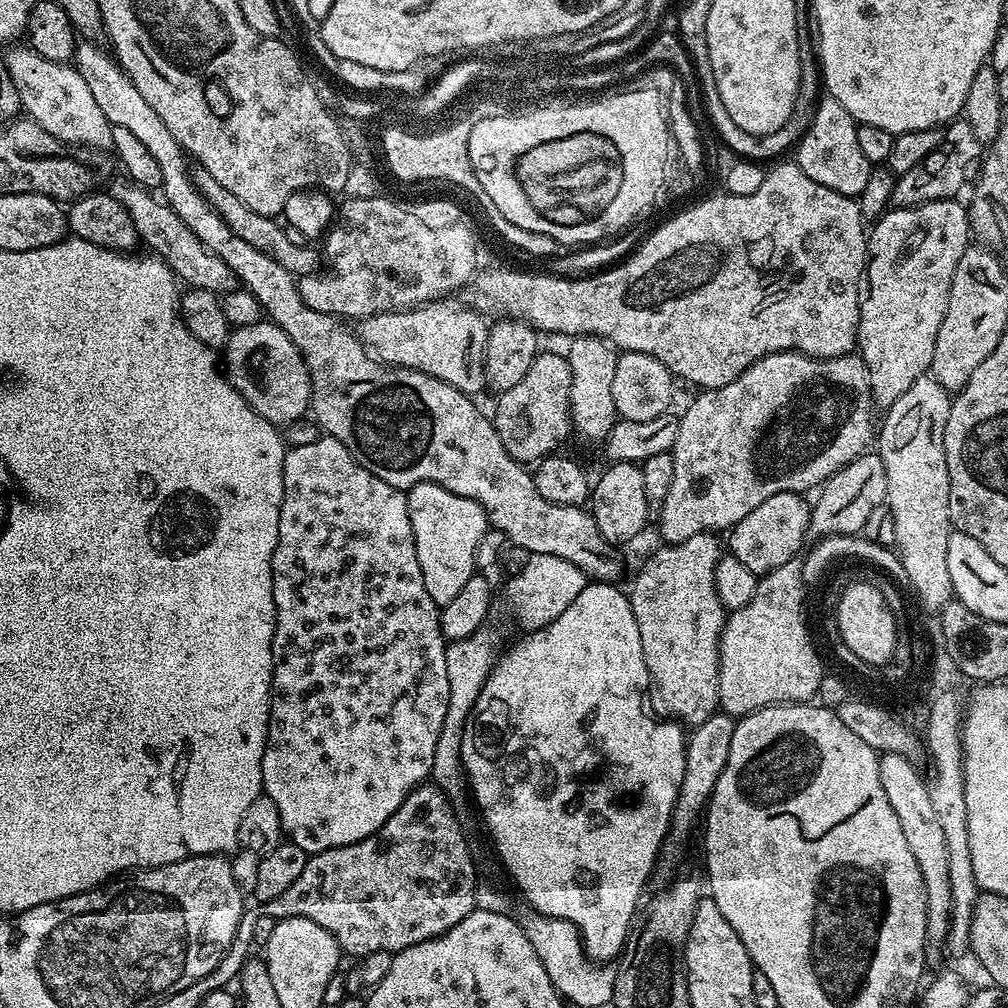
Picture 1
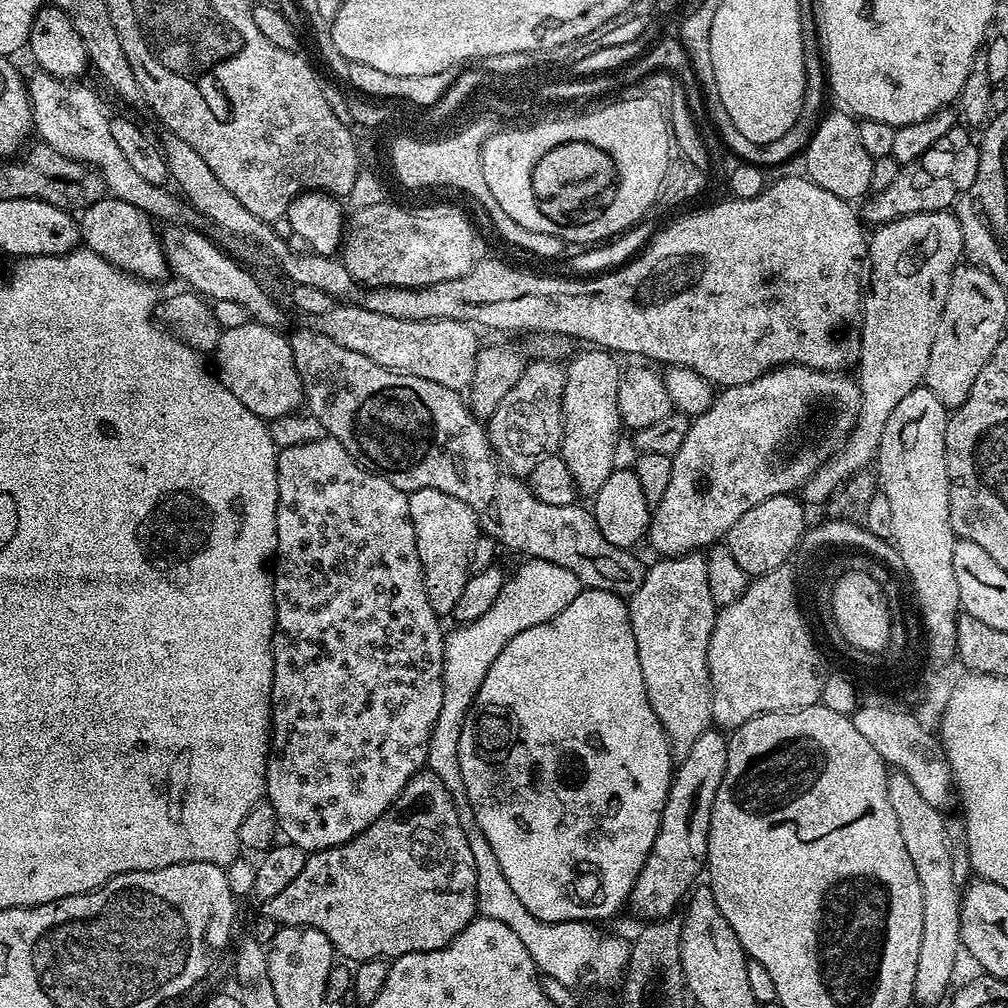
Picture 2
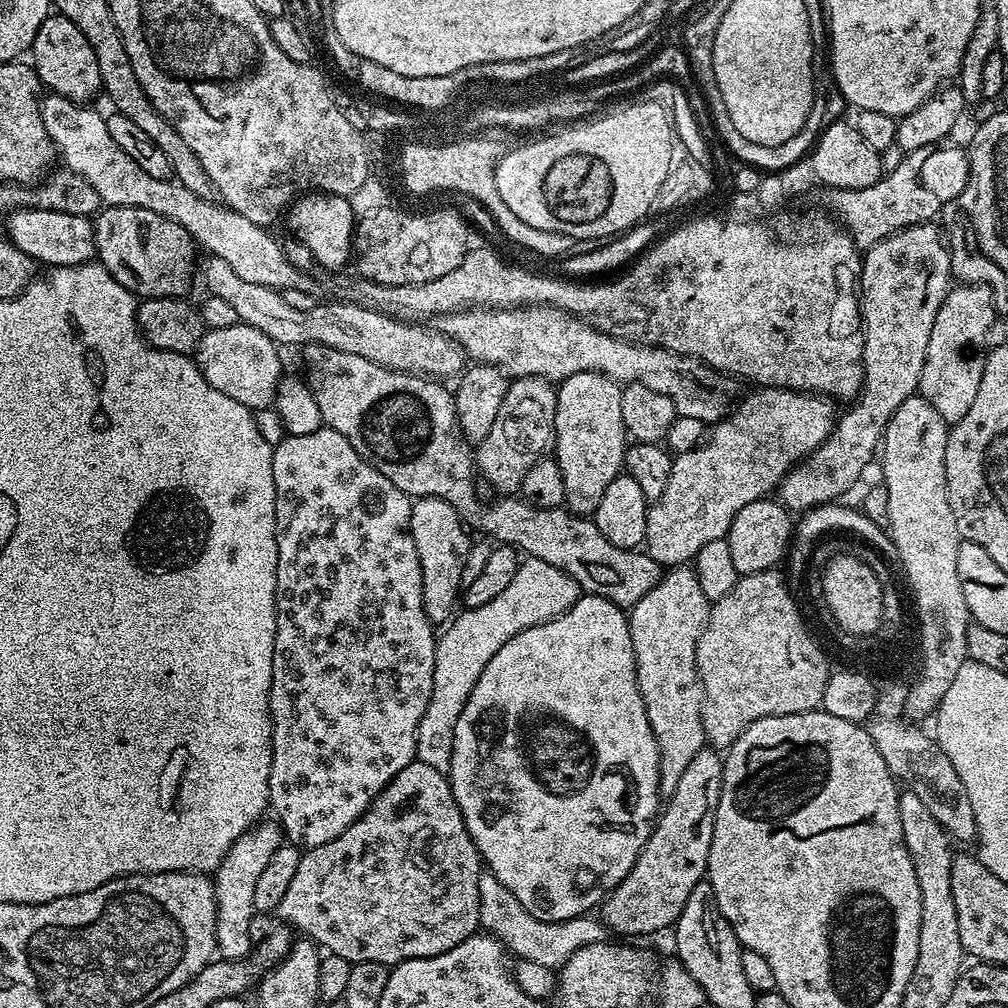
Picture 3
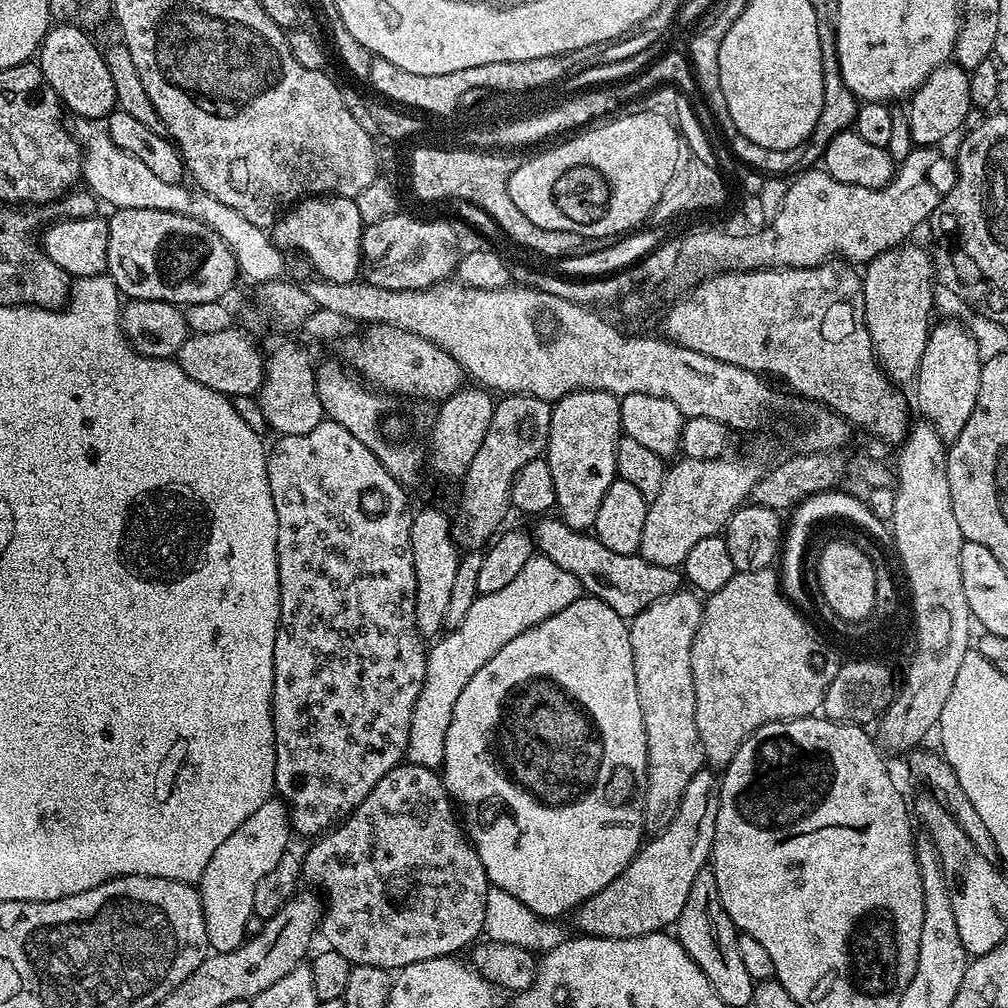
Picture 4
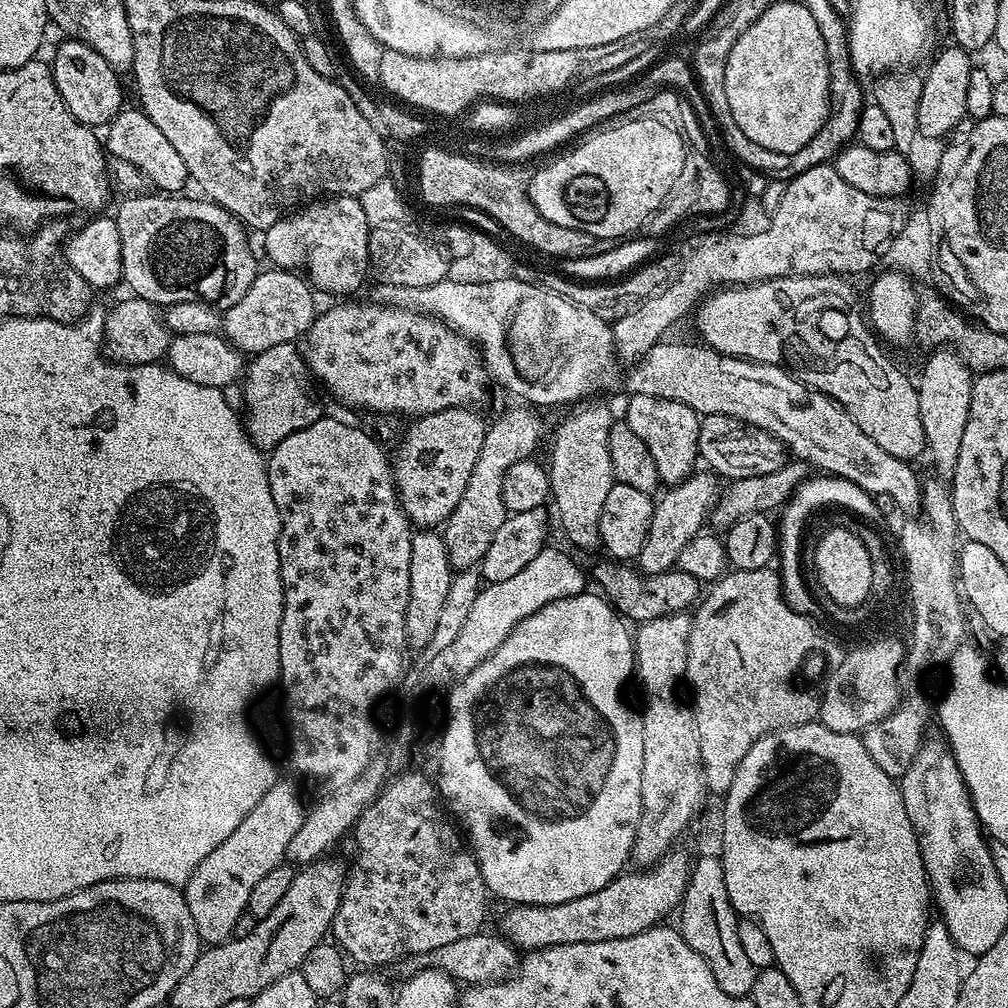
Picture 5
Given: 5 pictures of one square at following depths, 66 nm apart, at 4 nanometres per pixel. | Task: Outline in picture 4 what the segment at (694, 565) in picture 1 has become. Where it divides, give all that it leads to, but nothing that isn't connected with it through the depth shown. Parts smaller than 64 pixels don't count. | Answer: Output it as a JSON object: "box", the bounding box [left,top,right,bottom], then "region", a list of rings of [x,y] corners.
{"box":[628,591,706,834],"region":[[[695,591],[671,592],[631,617],[628,626],[638,703],[642,705],[646,722],[648,747],[644,827],[652,834],[662,831],[674,814],[678,814],[682,794],[686,794],[686,782],[690,782],[690,778],[706,764],[698,734],[694,678],[690,670],[690,650],[700,625],[701,611],[702,600]]]}

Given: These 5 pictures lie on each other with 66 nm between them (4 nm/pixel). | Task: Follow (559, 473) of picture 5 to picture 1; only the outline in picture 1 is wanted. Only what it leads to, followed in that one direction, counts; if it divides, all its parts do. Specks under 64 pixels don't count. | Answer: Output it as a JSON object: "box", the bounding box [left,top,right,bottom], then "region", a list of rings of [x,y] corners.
{"box":[566,336,618,442],"region":[[[577,336],[566,349],[572,367],[572,426],[584,440],[602,442],[618,419],[614,406],[614,366],[618,366],[618,349],[600,336]]]}

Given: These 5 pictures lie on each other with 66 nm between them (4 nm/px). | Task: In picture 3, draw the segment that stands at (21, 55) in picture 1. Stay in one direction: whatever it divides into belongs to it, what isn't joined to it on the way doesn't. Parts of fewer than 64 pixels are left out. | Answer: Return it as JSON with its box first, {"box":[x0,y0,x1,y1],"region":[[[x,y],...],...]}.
{"box":[40,94,321,295],"region":[[[48,94],[43,97],[40,113],[46,134],[50,134],[63,167],[74,174],[82,174],[82,178],[98,190],[101,205],[134,206],[170,218],[170,222],[178,222],[178,226],[185,228],[203,251],[205,248],[205,253],[222,258],[222,262],[227,262],[230,270],[246,282],[258,282],[258,286],[270,286],[285,294],[302,290],[302,294],[321,295],[321,281],[319,284],[310,273],[295,268],[288,261],[283,246],[268,233],[271,231],[265,225],[250,222],[250,218],[242,218],[242,214],[233,208],[209,197],[191,193],[174,178],[150,178],[150,174],[146,174],[146,170],[142,170],[126,150],[120,149],[114,138],[110,138],[107,119],[103,115],[100,117],[92,106]]]}

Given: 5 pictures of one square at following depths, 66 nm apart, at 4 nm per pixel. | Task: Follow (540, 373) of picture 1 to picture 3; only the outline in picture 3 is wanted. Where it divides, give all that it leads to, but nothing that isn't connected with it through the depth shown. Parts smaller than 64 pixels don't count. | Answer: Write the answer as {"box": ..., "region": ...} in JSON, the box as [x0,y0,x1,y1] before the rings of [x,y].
{"box":[474,376,556,493],"region":[[[522,376],[509,383],[506,398],[502,398],[502,407],[498,409],[498,418],[494,418],[494,426],[490,426],[490,434],[479,441],[474,452],[476,471],[492,483],[496,491],[493,493],[515,493],[522,478],[526,478],[526,470],[555,449],[555,413],[556,388],[553,381],[540,376]]]}

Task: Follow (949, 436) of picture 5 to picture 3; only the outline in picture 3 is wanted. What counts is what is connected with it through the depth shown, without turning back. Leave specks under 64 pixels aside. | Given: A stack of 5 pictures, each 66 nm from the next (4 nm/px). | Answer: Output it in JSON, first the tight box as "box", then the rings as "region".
{"box":[918,282,998,426],"region":[[[963,282],[949,291],[938,310],[938,318],[934,318],[934,330],[930,330],[930,346],[926,346],[926,362],[922,366],[918,392],[950,426],[957,424],[966,410],[970,410],[978,394],[986,355],[984,343],[996,319],[998,313],[989,288],[983,284]]]}

